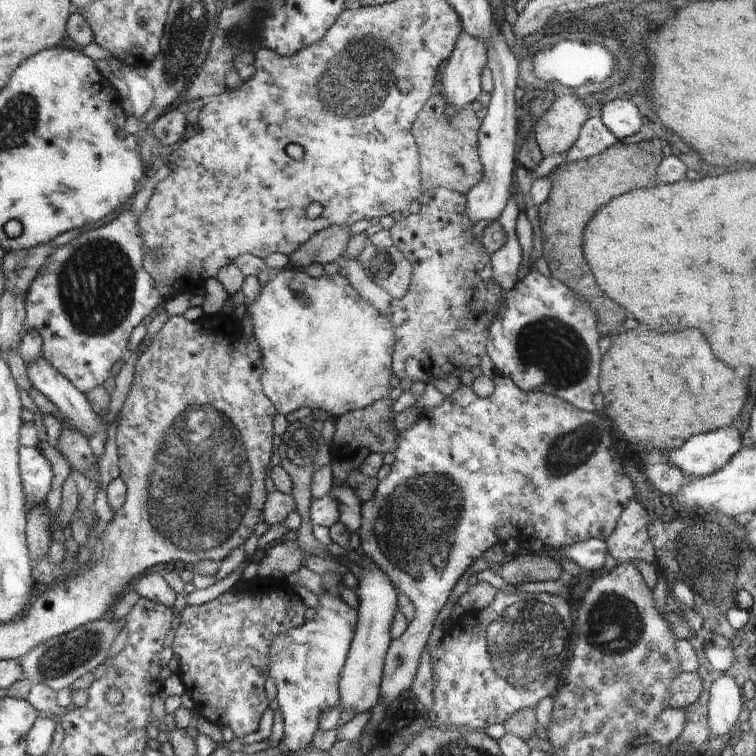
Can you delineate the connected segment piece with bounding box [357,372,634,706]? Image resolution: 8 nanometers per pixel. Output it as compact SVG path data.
M495 374L493 382L496 386L494 394L488 398L480 398L471 386L461 384L450 396L445 397L444 402L427 412L422 411L416 424L410 428L401 430L397 433L397 445L394 452L395 461L390 465L390 473L383 478L377 485L375 493L370 500L361 503L361 527L357 530L360 536L360 553L367 559L376 563L389 577L394 586L410 598L414 604L415 615L409 621L407 629L402 636L393 639L393 644L389 646L388 656L385 657L384 679L381 681L381 697L385 706L390 706L402 692L411 688L414 677L416 676L420 656L426 648L426 640L432 632L434 620L438 612L444 608L444 604L450 598L452 588L456 586L458 578L470 568L470 564L480 558L490 546L498 542L498 530L506 524L506 531L502 534L508 534L512 538L510 526L516 526L516 536L531 536L538 538L545 546L548 546L551 553L554 554L563 546L572 546L576 542L582 542L590 539L600 539L605 541L616 532L618 521L625 510L626 504L630 502L630 496L634 496L634 486L630 478L622 470L622 462L618 460L619 453L615 446L612 446L610 432L602 424L600 416L594 416L594 413L586 412L568 402L564 402L557 396L548 396L546 392L526 392L517 386L513 379L506 376Z

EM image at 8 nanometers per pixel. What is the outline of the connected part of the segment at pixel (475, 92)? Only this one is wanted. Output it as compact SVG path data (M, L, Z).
M470 34L457 39L457 48L442 71L443 96L448 105L462 109L480 96L480 72L485 70L486 52L489 47L484 40Z

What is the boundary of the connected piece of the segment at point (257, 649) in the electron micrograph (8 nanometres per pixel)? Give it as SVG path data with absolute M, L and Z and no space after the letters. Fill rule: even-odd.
M278 575L270 576L266 580L255 578L250 582L238 581L236 585L224 594L218 596L218 598L201 605L188 605L184 607L182 614L180 614L180 625L175 632L171 647L174 654L178 656L179 666L177 670L180 672L180 678L184 683L186 692L194 702L192 711L200 717L204 716L208 722L217 724L219 727L228 726L235 737L243 738L246 735L250 735L250 732L256 732L256 730L258 730L258 722L260 722L264 710L268 708L268 698L266 698L266 694L264 694L264 680L268 678L266 672L270 670L270 649L272 648L273 642L277 640L279 634L284 634L286 630L304 624L304 610L306 610L306 608L304 608L302 600L298 598L298 594L294 592L294 589L295 587L293 585L290 585L286 579Z

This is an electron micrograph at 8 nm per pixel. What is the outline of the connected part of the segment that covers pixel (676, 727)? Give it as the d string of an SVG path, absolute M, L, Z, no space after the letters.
M667 705L659 714L655 727L650 729L653 740L665 749L676 743L677 738L685 727L685 709L674 709Z

